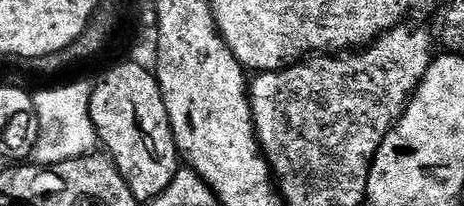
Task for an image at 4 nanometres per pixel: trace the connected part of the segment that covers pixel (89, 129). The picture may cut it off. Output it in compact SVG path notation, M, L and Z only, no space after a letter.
M67 83L52 91L35 91L35 112L39 118L39 140L35 143L34 162L40 165L60 163L92 154L97 147L95 126L91 120L91 89L88 83Z

